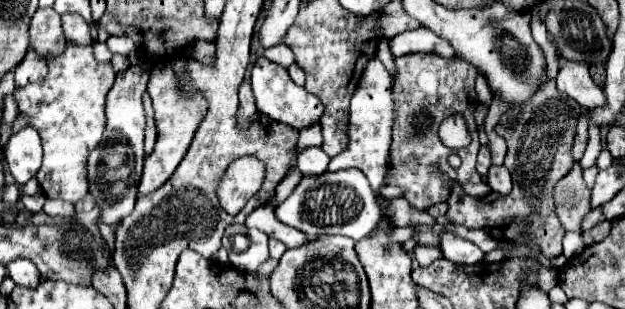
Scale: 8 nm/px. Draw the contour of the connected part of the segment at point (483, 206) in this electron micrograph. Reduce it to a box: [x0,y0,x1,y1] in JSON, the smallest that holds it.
[446,81,582,259]

